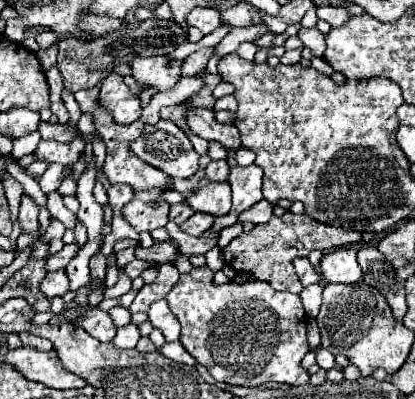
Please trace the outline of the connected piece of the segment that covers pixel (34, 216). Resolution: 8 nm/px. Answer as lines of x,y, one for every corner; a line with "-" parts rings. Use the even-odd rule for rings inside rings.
24,193
20,199
20,211
18,211
18,221
20,221
22,233
38,231
38,211
40,211
40,207
34,203
34,199

